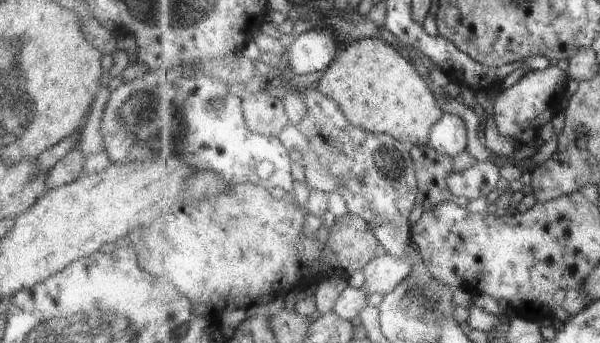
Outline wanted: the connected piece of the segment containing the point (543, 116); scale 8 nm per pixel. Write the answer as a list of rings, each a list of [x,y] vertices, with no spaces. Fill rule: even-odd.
[[[556,64],[547,70],[532,70],[526,73],[511,88],[504,90],[497,97],[494,117],[500,134],[505,137],[518,139],[518,150],[525,152],[525,147],[530,145],[540,135],[545,123],[554,121],[558,113],[564,111],[562,101],[568,91],[570,73],[563,71]]]

